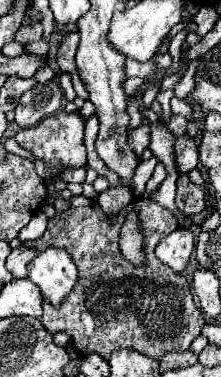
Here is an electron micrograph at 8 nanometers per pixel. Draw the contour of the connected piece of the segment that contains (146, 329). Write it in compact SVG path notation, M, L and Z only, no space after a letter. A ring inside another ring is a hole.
M83 195L73 197L71 207L51 217L45 233L37 241L23 243L37 251L43 251L45 247L65 249L79 271L75 287L59 307L43 301L43 327L51 335L67 333L79 355L97 353L103 355L103 359L109 359L115 349L127 347L157 359L165 351L187 351L191 341L201 333L205 319L193 303L187 279L159 263L155 257L159 239L177 227L179 223L173 213L149 199L139 199L127 205L119 213L117 221L109 223L109 217L95 199L87 199ZM131 207L139 209L141 215L147 241L147 267L131 267L119 251L119 229Z

